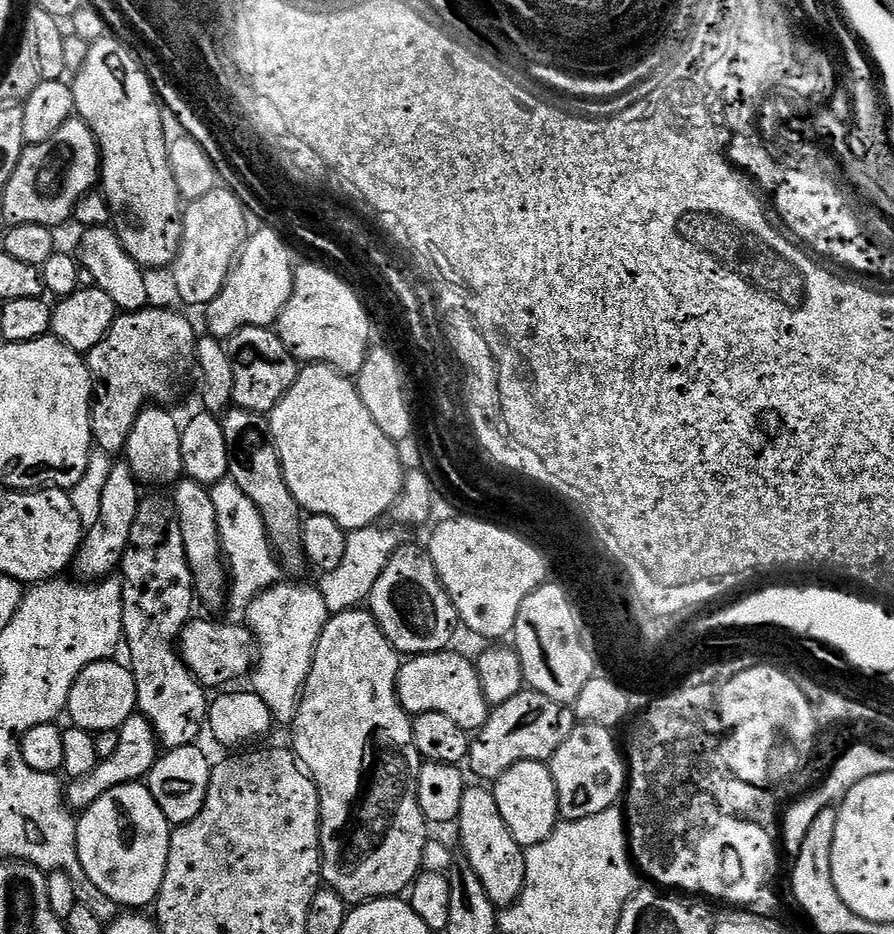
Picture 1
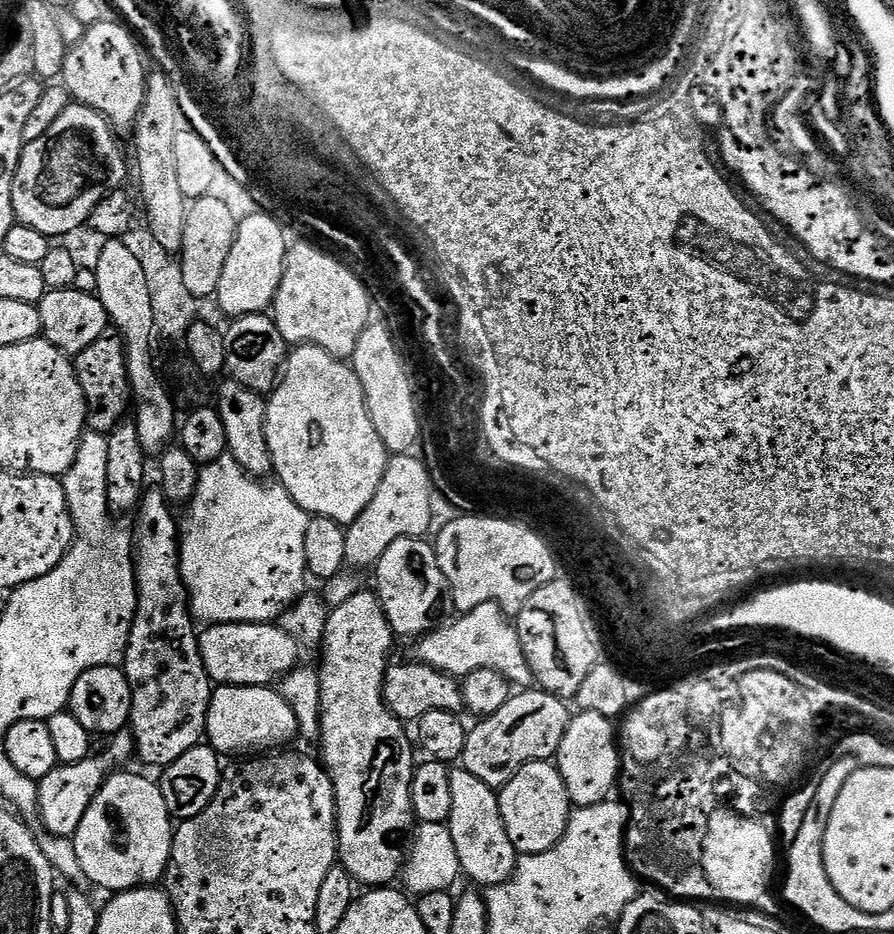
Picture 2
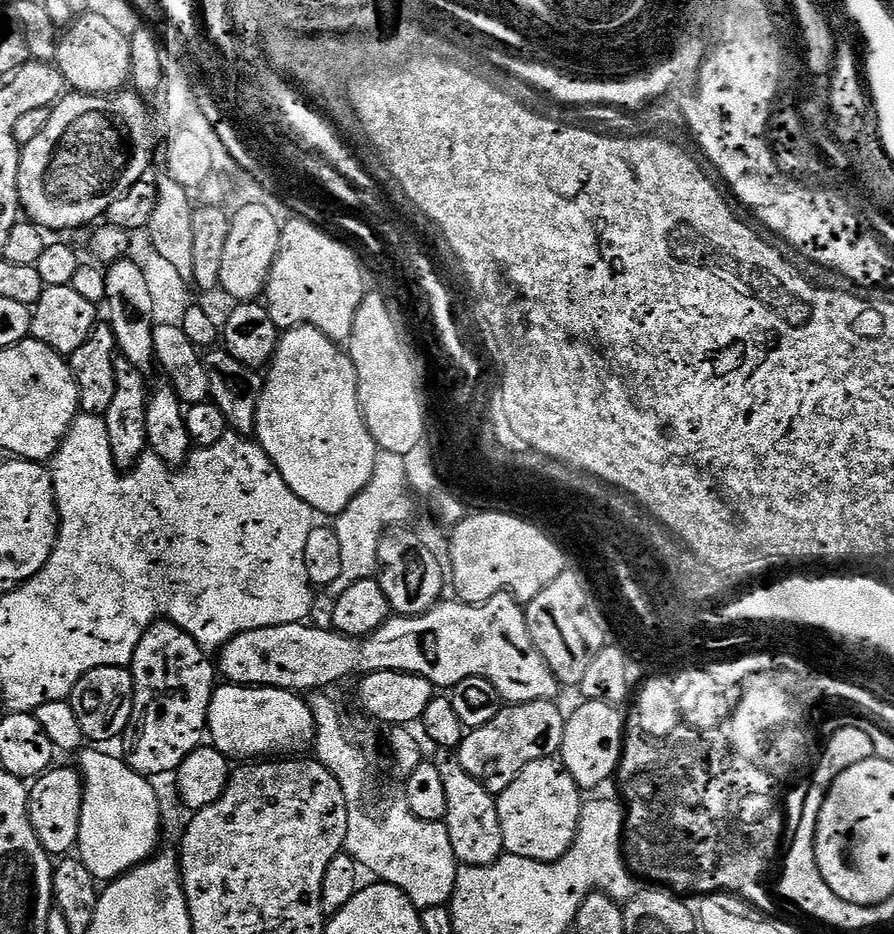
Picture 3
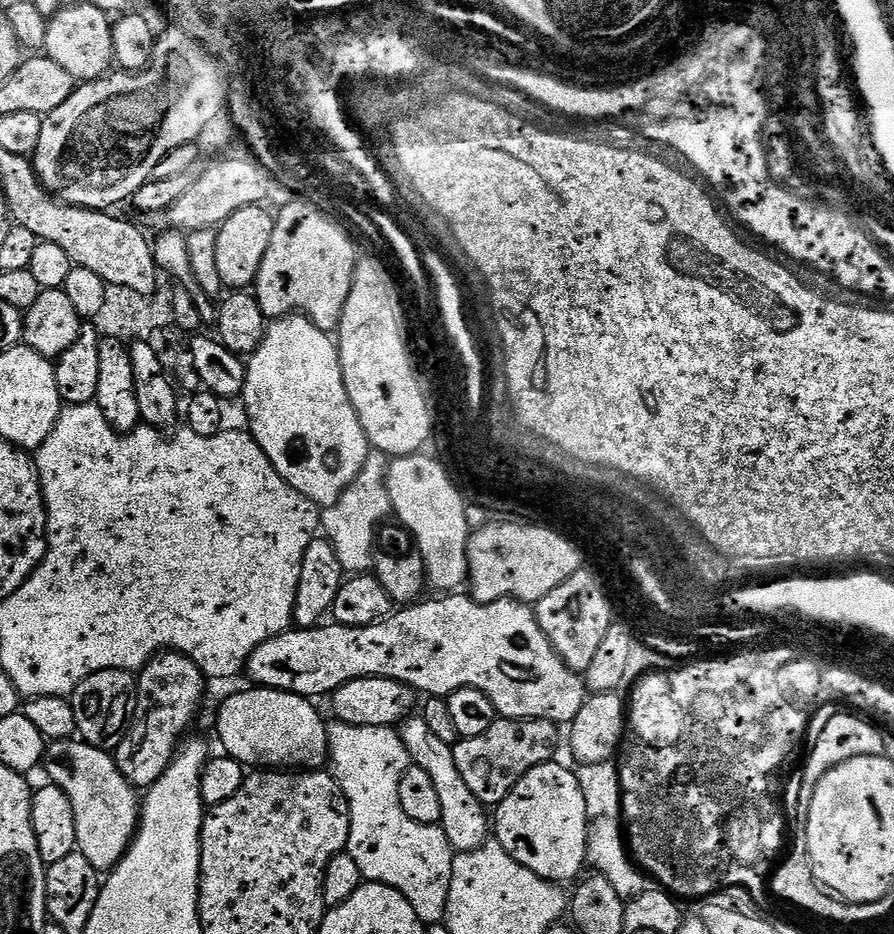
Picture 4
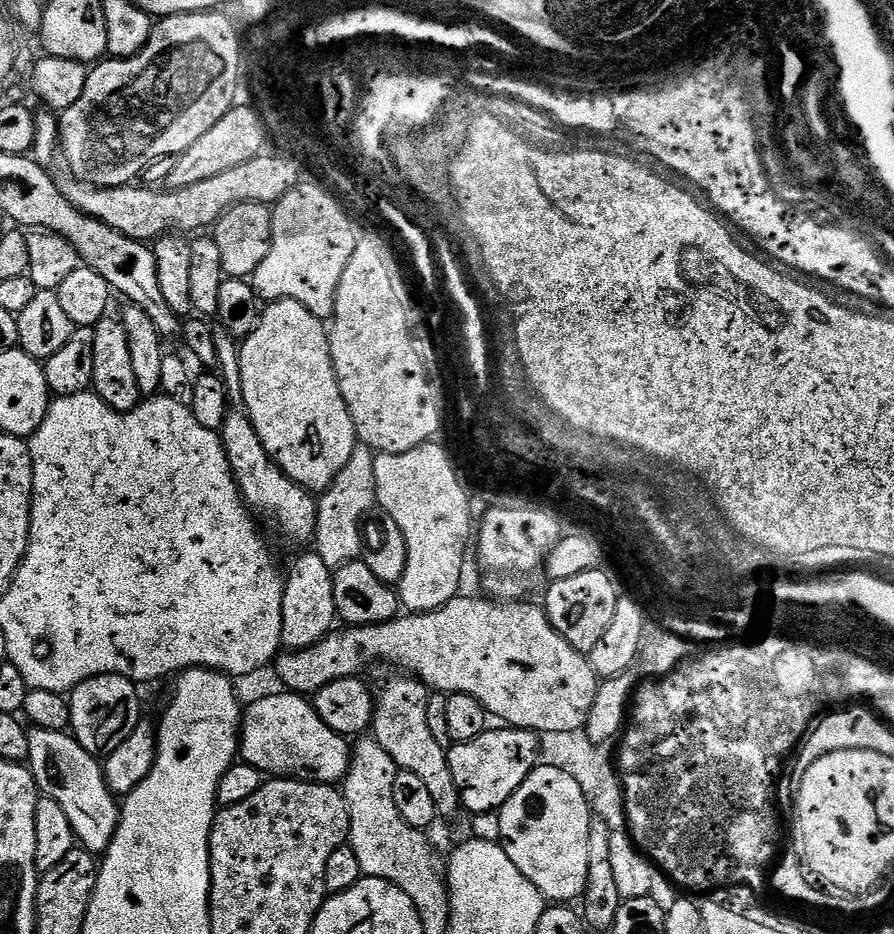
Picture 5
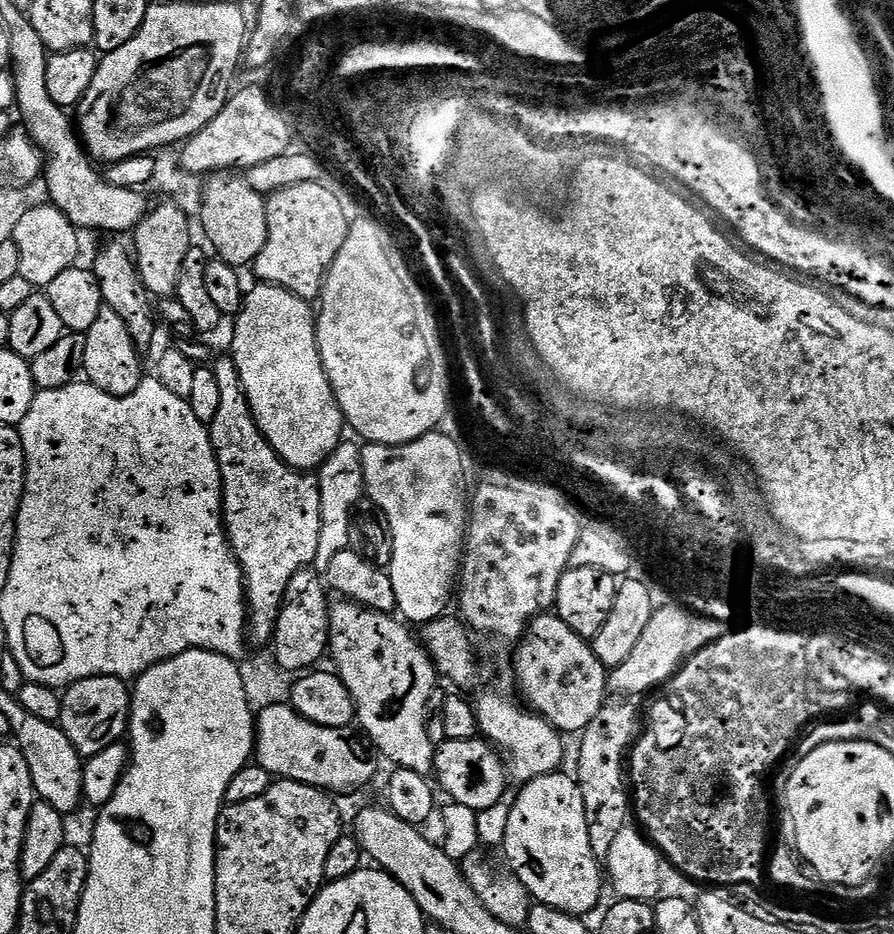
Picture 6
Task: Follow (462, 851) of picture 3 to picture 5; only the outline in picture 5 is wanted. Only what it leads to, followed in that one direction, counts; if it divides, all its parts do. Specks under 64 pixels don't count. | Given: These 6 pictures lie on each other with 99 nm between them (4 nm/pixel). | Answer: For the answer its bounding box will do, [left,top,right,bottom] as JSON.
[371,674,462,817]

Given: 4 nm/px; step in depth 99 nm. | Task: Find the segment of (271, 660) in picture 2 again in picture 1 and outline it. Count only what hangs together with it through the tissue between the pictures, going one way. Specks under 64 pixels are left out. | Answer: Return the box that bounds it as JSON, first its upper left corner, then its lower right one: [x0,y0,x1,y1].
[178,618,258,690]

